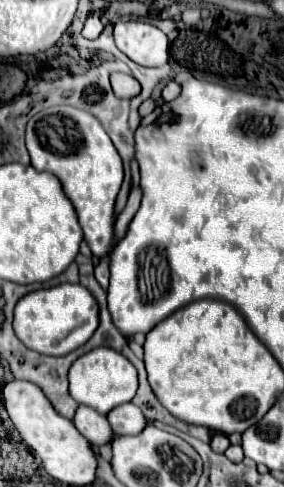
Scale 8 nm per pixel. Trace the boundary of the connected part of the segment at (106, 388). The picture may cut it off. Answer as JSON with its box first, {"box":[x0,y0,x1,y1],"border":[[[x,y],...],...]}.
{"box":[70,347,138,415],"border":[[[98,347],[70,367],[70,395],[76,403],[96,409],[100,415],[108,415],[110,409],[130,403],[138,391],[138,373],[136,367],[118,351],[108,347]]]}

